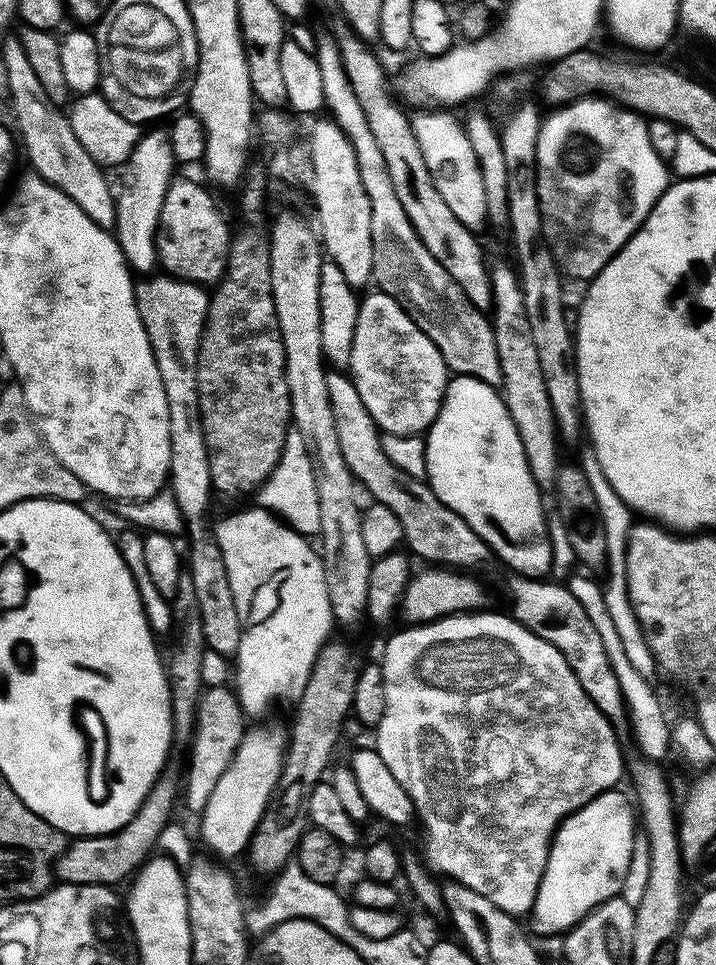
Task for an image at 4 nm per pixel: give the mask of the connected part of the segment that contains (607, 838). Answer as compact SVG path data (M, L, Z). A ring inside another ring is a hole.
M618 791L603 792L586 802L565 816L555 829L548 846L548 861L530 911L538 931L567 933L599 904L619 897L622 878L626 878L638 836L638 824L629 797L627 800Z

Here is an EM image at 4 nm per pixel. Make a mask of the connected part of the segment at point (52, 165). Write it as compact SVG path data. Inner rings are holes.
M10 39L3 41L5 44L2 62L6 66L6 75L10 77L8 96L12 100L12 112L16 115L15 131L18 133L23 155L25 152L32 163L29 164L31 171L62 190L62 194L66 194L74 202L78 202L78 206L82 206L82 210L95 224L111 229L116 223L116 201L113 189L108 189L108 180L104 177L105 169L78 142L69 124L69 117L57 105L52 104L41 82L38 82L19 39Z

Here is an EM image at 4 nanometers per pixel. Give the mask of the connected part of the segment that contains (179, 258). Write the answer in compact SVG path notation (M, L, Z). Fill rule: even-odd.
M177 175L173 178L162 202L160 226L156 229L159 267L177 280L189 280L201 286L215 285L228 264L229 243L228 224L215 198L198 181L188 176Z

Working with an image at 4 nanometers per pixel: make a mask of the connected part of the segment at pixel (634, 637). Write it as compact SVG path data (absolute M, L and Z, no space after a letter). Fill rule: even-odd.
M590 450L585 451L582 467L586 478L589 479L590 486L593 488L598 503L597 513L607 538L608 557L606 570L610 572L610 576L608 584L604 586L605 604L610 618L612 618L612 622L616 626L616 632L618 632L622 640L624 650L626 650L626 654L630 658L630 662L638 670L640 676L650 682L658 674L658 665L645 641L643 628L633 612L632 602L628 594L628 584L625 581L625 547L628 545L628 534L634 518L631 509L628 509L622 500L612 492L612 487L606 482L606 474L602 474L602 470L598 466L598 458Z

